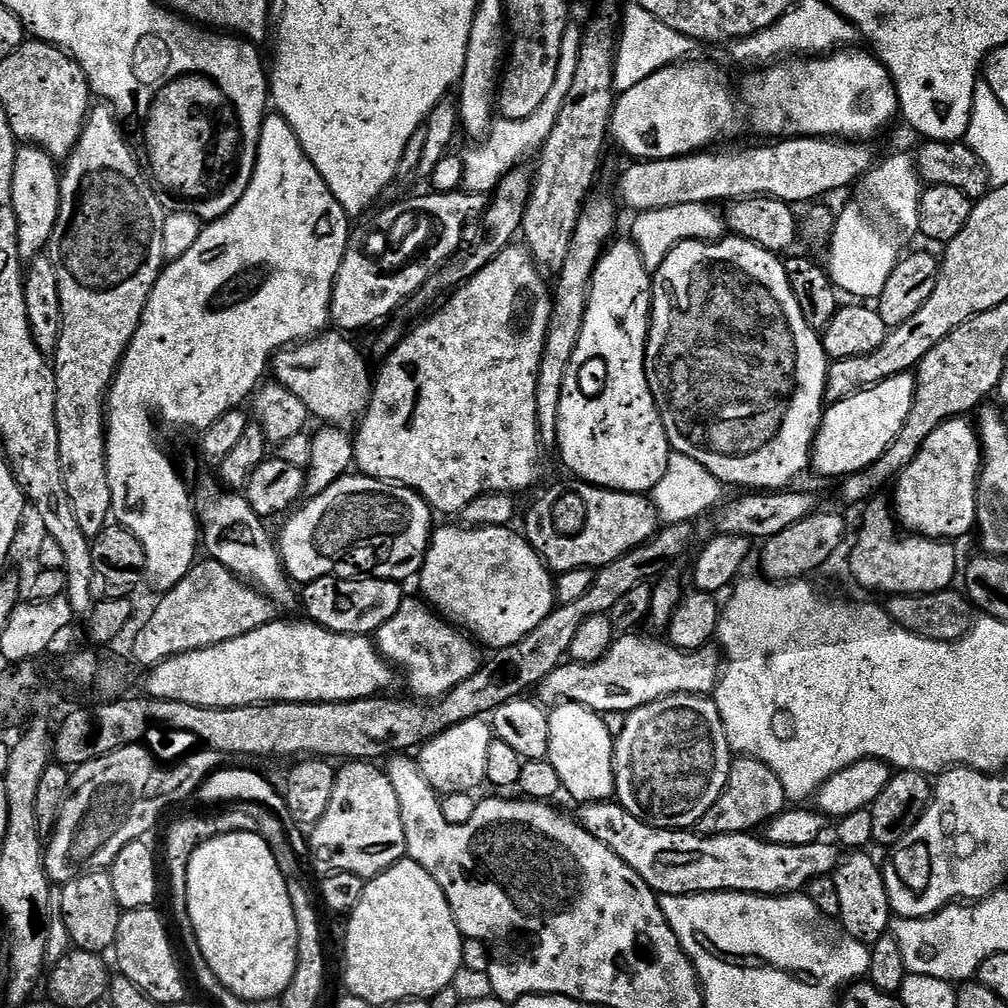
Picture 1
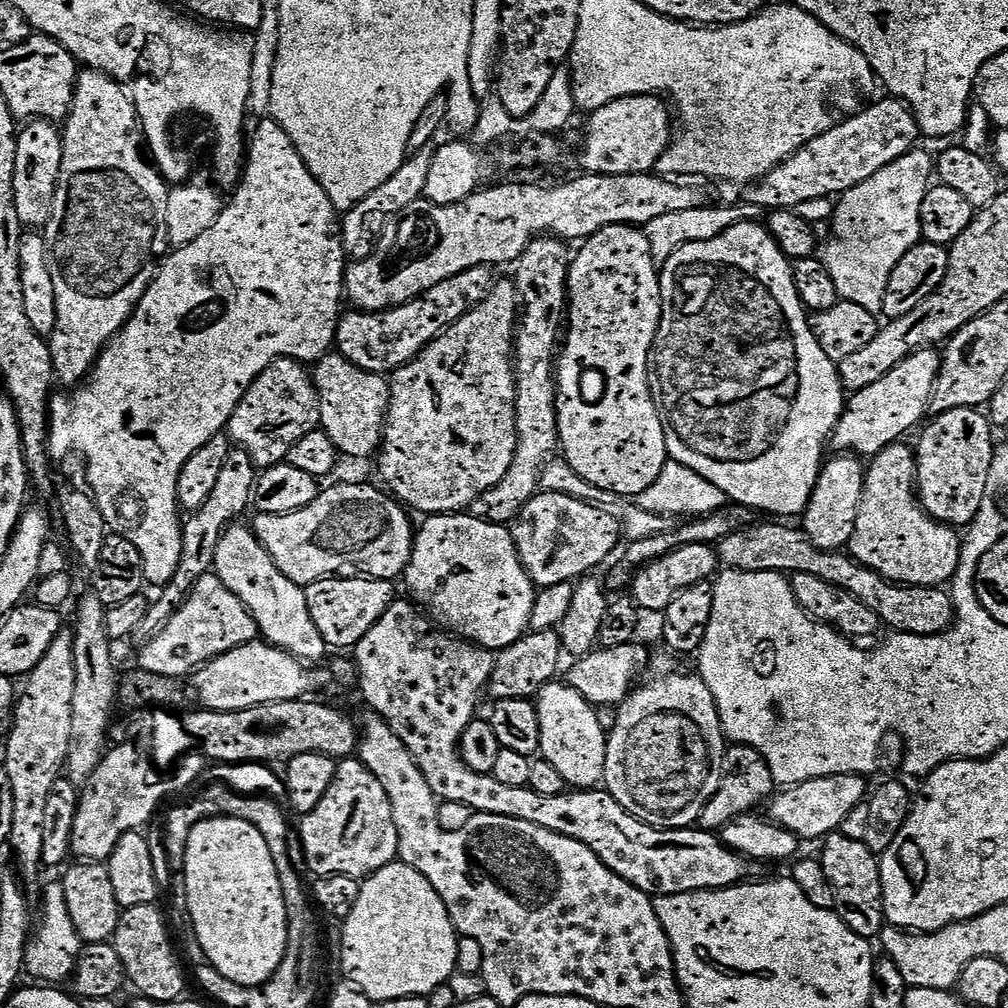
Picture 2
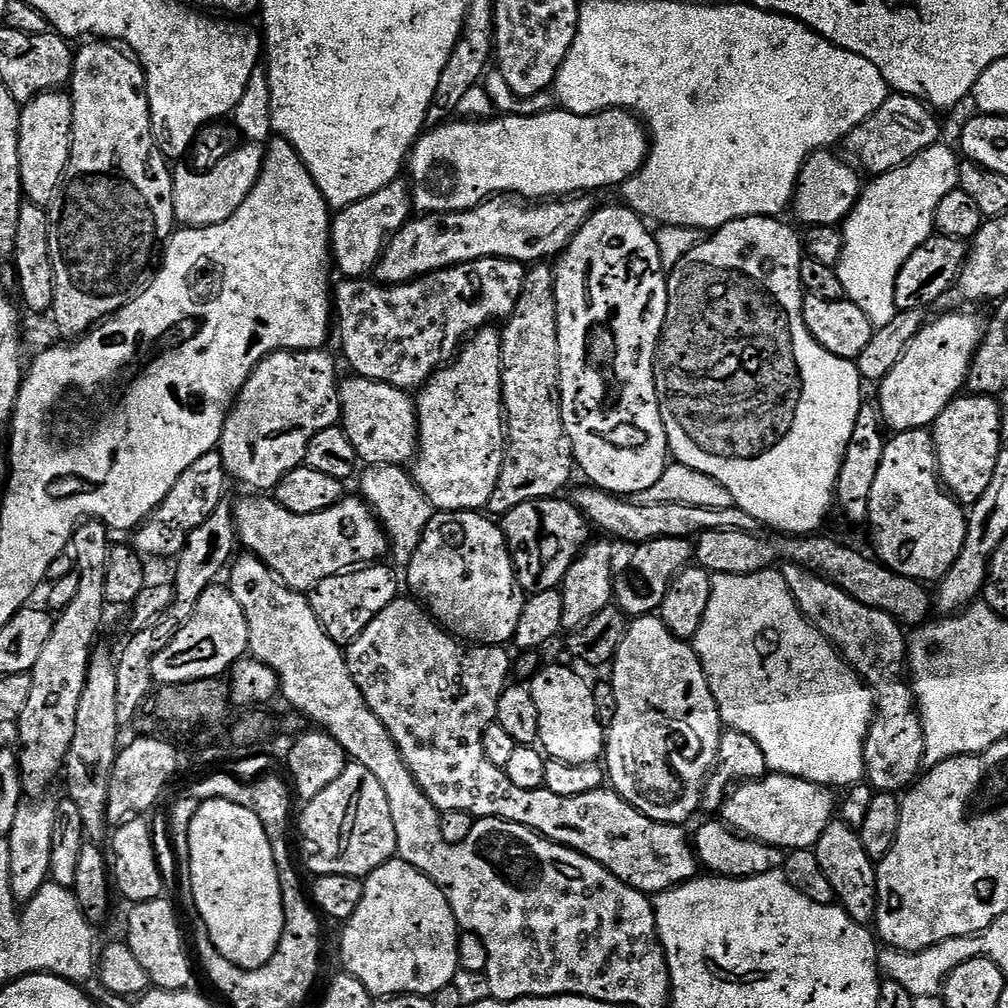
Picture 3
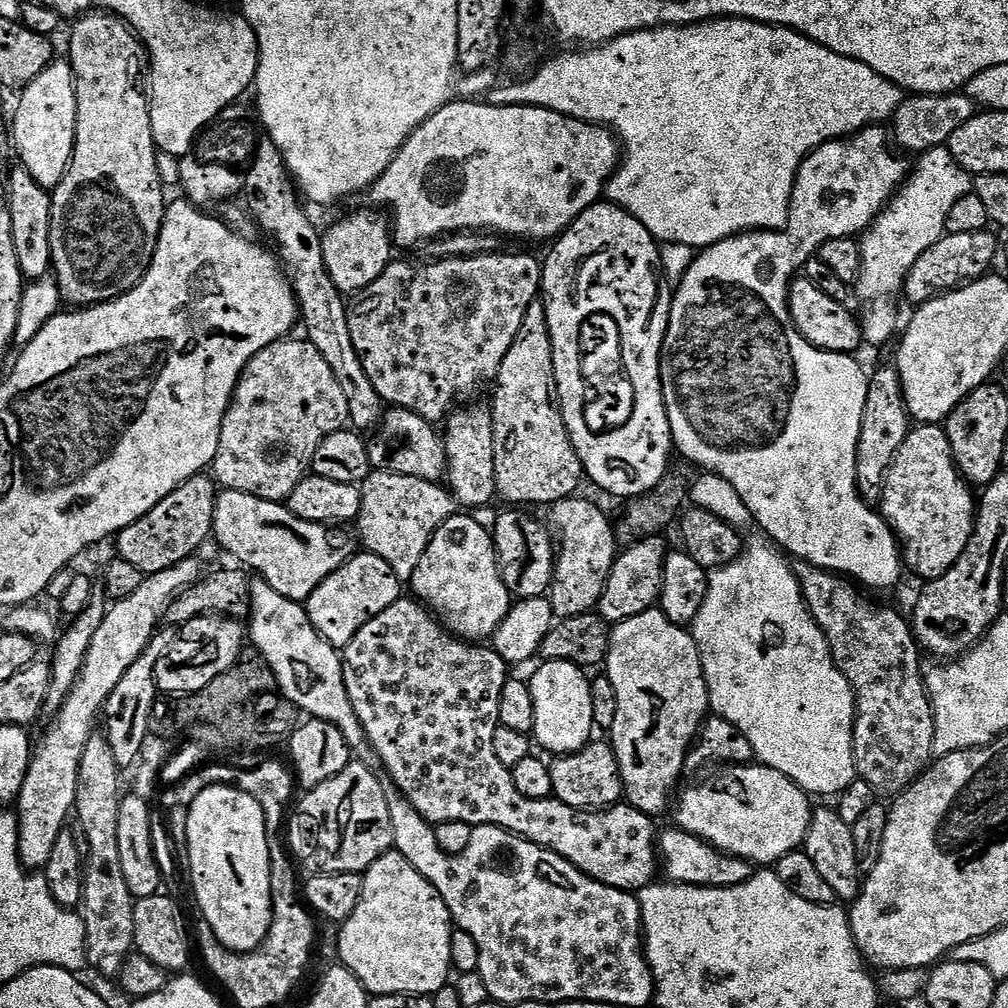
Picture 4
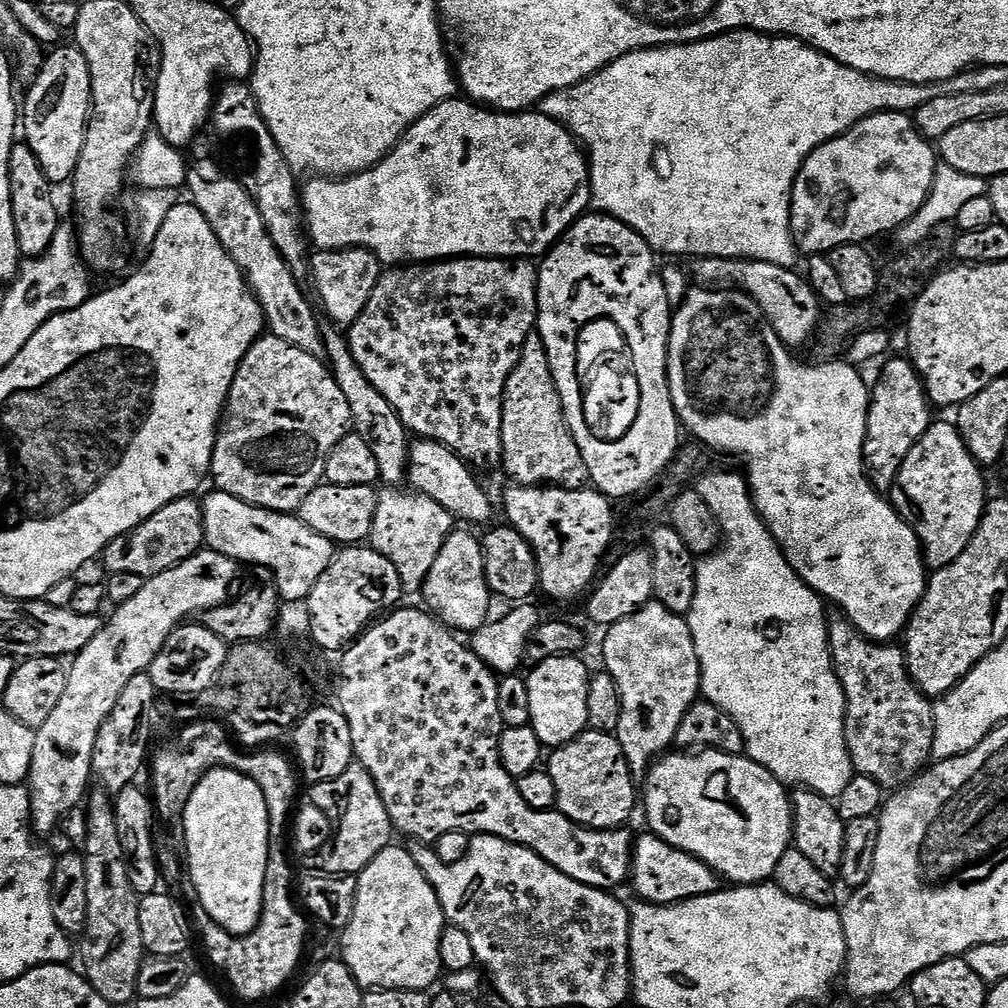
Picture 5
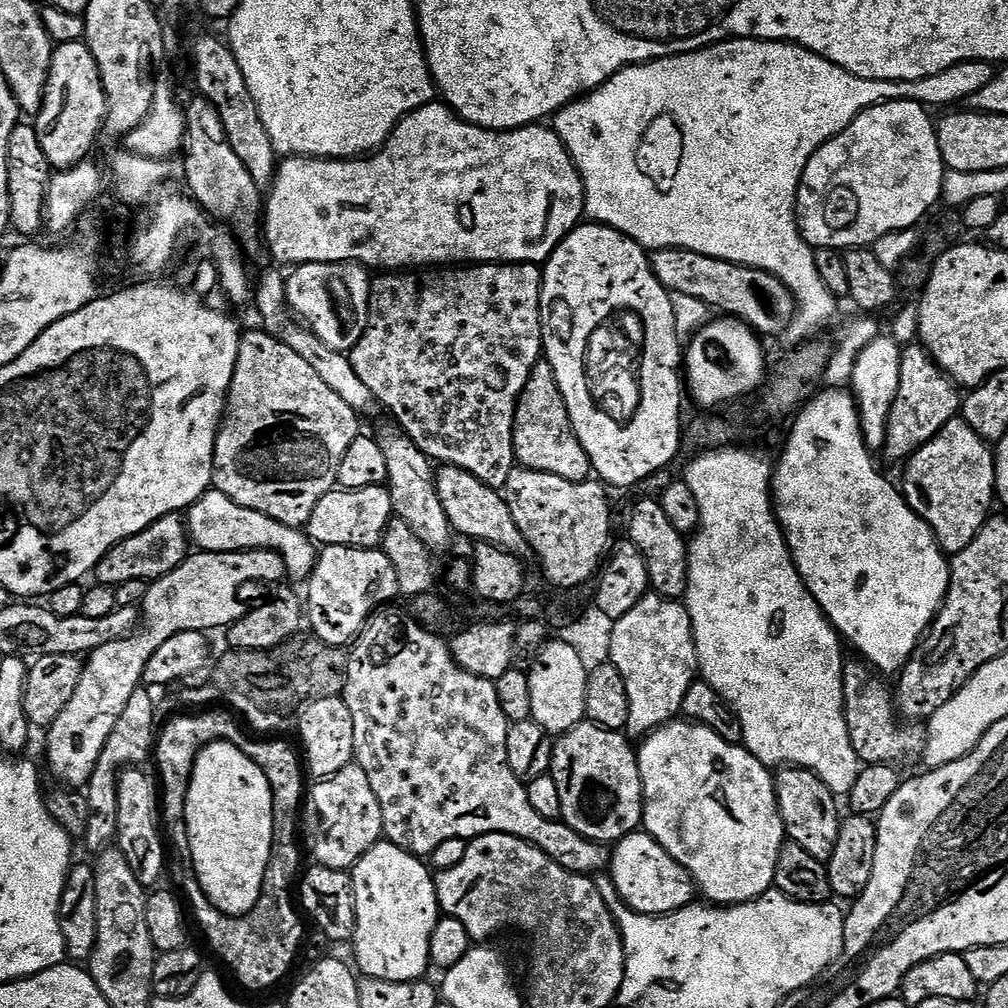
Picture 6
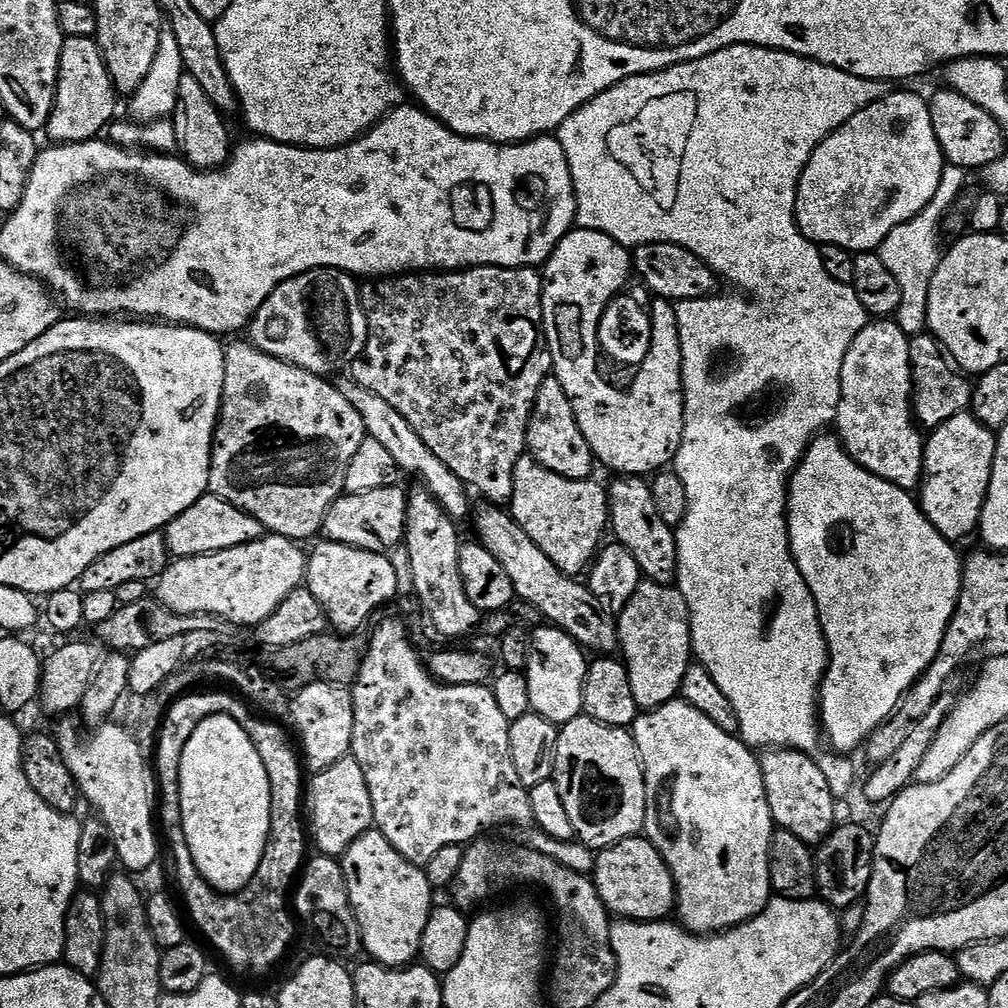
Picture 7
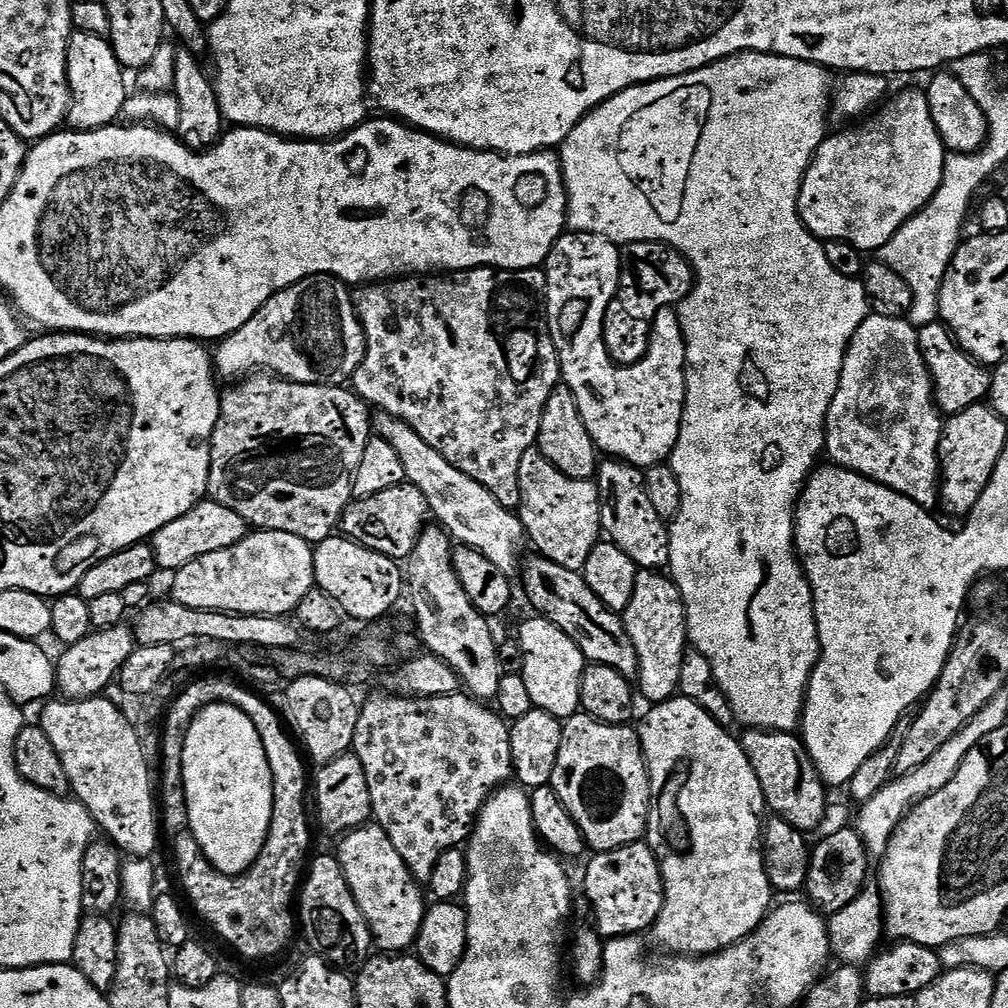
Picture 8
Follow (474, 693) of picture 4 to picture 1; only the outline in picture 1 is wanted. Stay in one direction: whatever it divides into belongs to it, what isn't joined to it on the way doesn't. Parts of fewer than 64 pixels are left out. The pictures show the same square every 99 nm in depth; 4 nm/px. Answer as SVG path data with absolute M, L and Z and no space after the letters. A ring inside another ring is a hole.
M405 598L398 614L394 614L394 618L387 620L375 632L374 643L393 669L401 668L408 675L408 688L420 702L439 702L482 666L481 649L420 598ZM605 802L602 804L585 804L579 809L578 823L585 828L591 836L598 838L598 842L605 844L610 851L618 856L626 864L630 866L630 870L634 870L634 874L638 874L638 878L642 878L642 882L646 882L652 887L653 892L660 896L696 896L699 892L749 892L755 896L786 896L789 894L800 894L807 889L810 882L814 882L823 876L831 877L835 873L836 865L840 863L842 856L838 851L835 843L817 842L810 846L778 846L770 844L765 839L747 832L730 832L723 836L701 836L692 830L677 830L674 828L652 828L648 824L642 823L638 818L634 818L634 814L630 814L618 802Z

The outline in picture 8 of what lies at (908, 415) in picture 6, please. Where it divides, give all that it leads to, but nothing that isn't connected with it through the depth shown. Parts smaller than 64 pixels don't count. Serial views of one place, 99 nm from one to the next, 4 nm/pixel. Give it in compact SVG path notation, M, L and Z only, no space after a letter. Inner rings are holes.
M937 322L919 329L920 348L924 352L924 361L928 373L932 375L932 386L936 397L936 407L945 417L957 416L962 410L981 403L987 397L992 385L992 373L978 360L973 360L956 343L947 324Z

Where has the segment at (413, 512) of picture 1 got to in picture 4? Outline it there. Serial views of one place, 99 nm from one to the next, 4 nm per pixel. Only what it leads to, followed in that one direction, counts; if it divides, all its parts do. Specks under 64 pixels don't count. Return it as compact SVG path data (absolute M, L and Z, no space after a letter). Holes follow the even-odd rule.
M224 490L217 495L212 530L215 543L223 551L225 548L238 563L245 564L245 566L240 566L245 569L253 568L256 571L255 575L259 579L265 580L270 586L274 586L274 590L278 590L278 594L301 602L307 601L308 596L314 594L316 587L330 574L334 574L334 570L341 568L347 560L351 560L358 548L354 536L354 541L352 541L351 534L343 527L306 522L294 515L283 503L263 500L254 494L245 492Z

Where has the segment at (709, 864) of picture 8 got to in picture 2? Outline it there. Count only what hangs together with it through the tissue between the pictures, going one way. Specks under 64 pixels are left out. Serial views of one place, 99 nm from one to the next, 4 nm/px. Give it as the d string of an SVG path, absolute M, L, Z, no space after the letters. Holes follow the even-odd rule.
M827 776L793 784L785 787L771 801L770 819L773 824L780 824L786 830L793 832L801 841L816 839L819 841L839 830L843 820L846 819L846 814L850 814L854 806L865 803L870 792L868 783L869 781L863 776Z

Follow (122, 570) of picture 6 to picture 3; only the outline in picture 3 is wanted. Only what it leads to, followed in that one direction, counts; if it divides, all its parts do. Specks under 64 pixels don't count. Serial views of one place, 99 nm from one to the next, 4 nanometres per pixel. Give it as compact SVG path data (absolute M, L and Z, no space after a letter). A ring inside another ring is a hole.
M213 450L202 454L202 458L198 458L198 462L194 462L194 466L190 466L190 470L186 470L186 474L178 478L178 482L174 482L170 494L166 494L166 498L156 507L156 511L135 529L136 551L144 558L179 557L194 530L198 530L210 518L210 514L214 514L214 510L218 510L218 506L225 503L224 487L227 484L230 484L230 477L224 468L219 451Z

